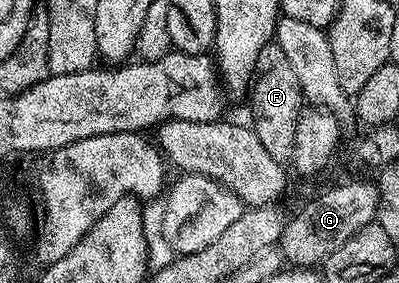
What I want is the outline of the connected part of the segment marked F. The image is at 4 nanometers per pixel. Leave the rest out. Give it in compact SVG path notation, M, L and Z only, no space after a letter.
M272 40L262 47L248 91L249 98L250 114L254 117L252 129L256 136L260 136L260 144L264 144L272 160L289 164L292 160L292 144L296 144L296 124L304 109L304 99L296 71L288 61L288 56L284 56L284 48L280 48L277 41Z

